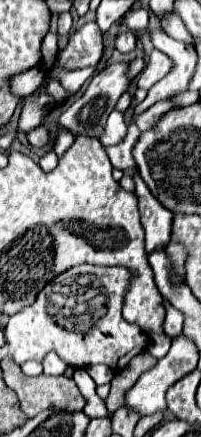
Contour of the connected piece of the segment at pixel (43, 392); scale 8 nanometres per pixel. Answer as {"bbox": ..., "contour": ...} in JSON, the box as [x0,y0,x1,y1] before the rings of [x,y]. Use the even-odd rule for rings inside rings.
{"bbox":[19,376,85,418],"contour":[[[35,376],[29,378],[29,388],[19,394],[21,410],[33,418],[47,406],[59,406],[69,410],[83,410],[85,400],[77,390],[77,384],[67,376]]]}

